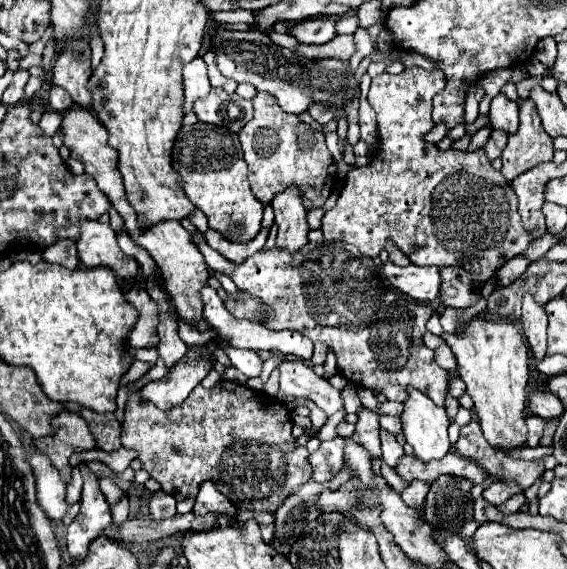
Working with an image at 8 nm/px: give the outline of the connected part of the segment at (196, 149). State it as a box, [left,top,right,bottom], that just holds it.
[173,122,263,242]

